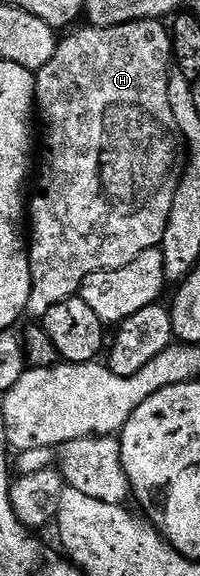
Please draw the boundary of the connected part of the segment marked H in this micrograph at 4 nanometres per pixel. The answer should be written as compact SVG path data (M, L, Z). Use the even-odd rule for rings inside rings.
M161 20L157 21L133 21L132 23L120 23L116 27L96 27L87 24L86 29L75 28L75 33L67 32L65 36L59 40L56 51L52 55L52 59L48 59L48 63L44 68L37 70L36 80L34 82L34 95L36 98L36 113L40 118L40 153L42 149L42 166L37 166L36 181L38 177L38 190L34 193L34 198L28 201L28 248L30 251L30 294L28 295L28 303L25 312L31 313L32 318L41 319L49 309L56 307L56 303L66 301L70 297L75 296L81 290L84 279L88 279L88 275L99 273L100 271L112 271L120 267L128 267L128 263L132 263L132 259L136 259L136 255L144 255L144 251L149 249L157 249L162 244L162 236L168 227L169 212L172 210L173 195L176 193L178 182L176 180L176 166L180 161L180 138L178 131L174 126L171 104L168 103L168 83L169 75L172 70L172 54L170 52L170 30Z

